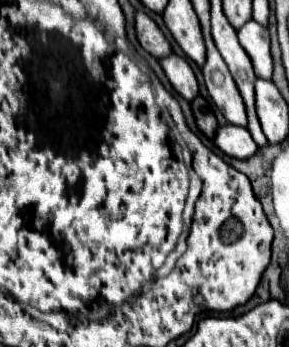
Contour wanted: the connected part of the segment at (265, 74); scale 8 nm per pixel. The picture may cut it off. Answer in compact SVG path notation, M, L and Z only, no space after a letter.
M249 20L245 26L241 26L237 30L237 38L239 38L241 48L251 58L255 74L263 80L271 80L273 60L271 60L271 52L269 52L269 32L267 32L267 28L257 24L255 20Z

